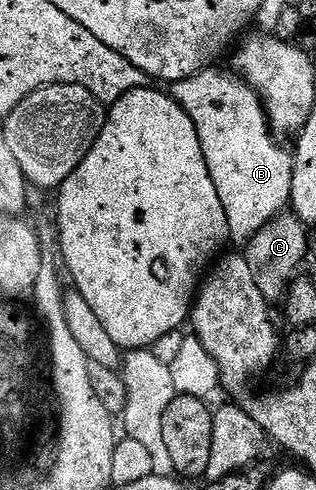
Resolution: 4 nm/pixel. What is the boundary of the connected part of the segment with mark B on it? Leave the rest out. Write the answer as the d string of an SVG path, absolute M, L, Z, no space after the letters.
M218 69L198 71L192 77L181 79L179 83L173 84L172 94L184 113L192 117L192 125L196 125L212 185L216 185L216 193L220 193L220 205L224 205L224 213L228 217L230 239L242 245L257 231L264 229L264 225L268 225L277 215L287 210L292 189L294 157L287 148L285 151L278 144L281 142L270 130L270 120L266 118L266 111L258 100L258 94L237 75L225 75L222 71L214 70Z

